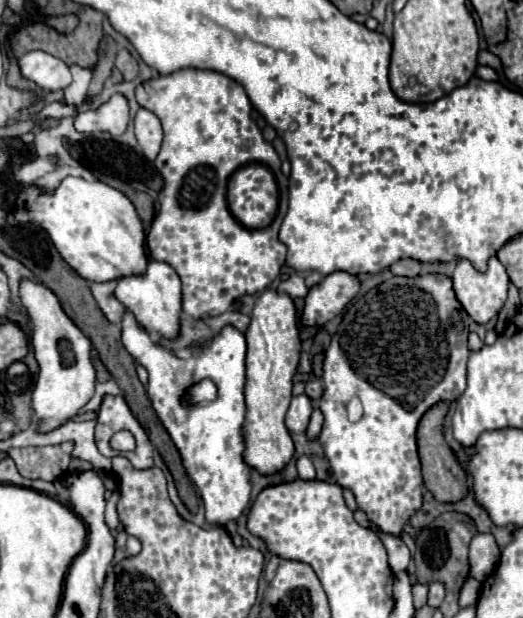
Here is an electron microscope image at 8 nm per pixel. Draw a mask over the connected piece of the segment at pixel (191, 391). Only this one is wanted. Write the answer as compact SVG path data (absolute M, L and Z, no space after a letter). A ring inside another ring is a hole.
M203 379L191 387L187 387L181 403L183 405L201 405L217 399L217 385L211 379Z

